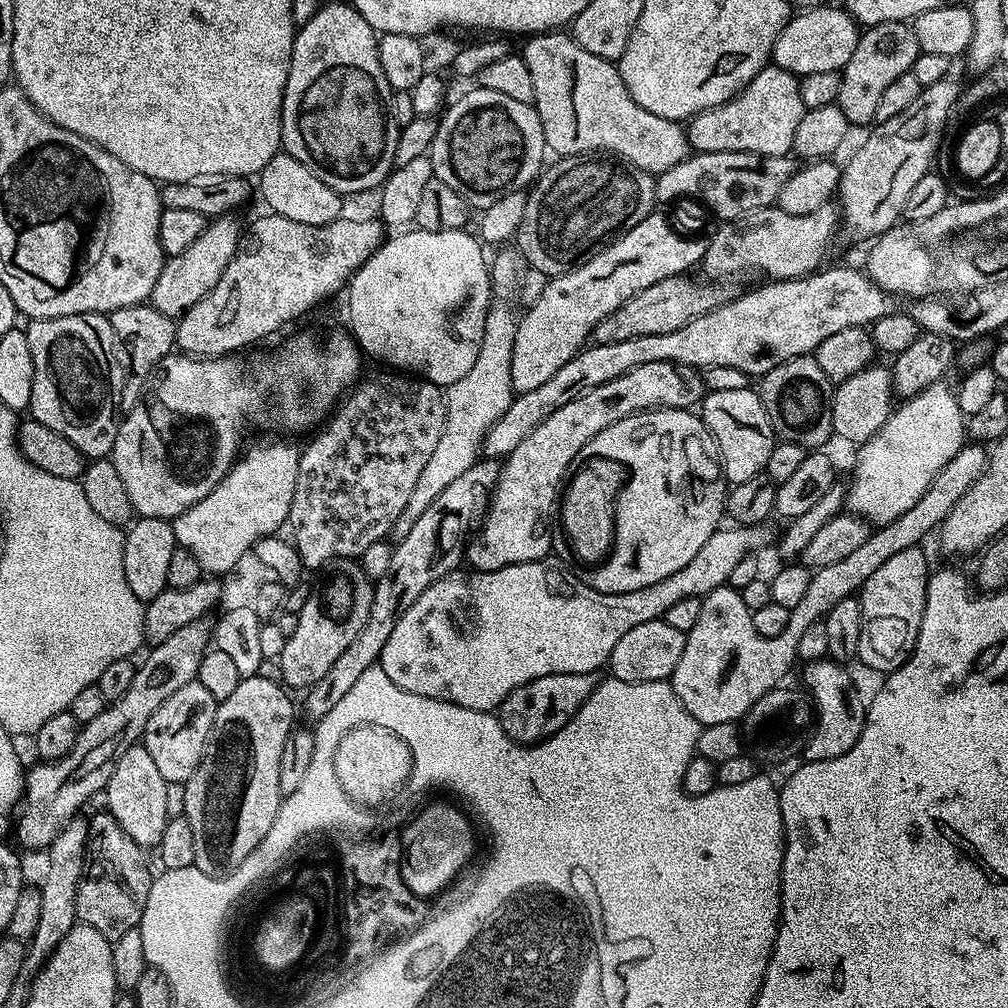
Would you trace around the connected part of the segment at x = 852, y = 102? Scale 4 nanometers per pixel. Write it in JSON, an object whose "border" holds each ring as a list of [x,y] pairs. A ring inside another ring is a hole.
{"border":[[[891,20],[885,24],[865,27],[861,31],[858,46],[854,50],[854,54],[850,54],[850,62],[846,62],[846,66],[840,72],[842,86],[838,90],[838,98],[835,103],[836,107],[840,108],[842,114],[848,119],[849,125],[856,126],[856,124],[868,123],[871,125],[875,121],[878,102],[882,98],[886,86],[890,86],[890,82],[894,82],[894,78],[912,71],[912,64],[920,53],[920,47],[913,38],[912,31],[907,23]]]}

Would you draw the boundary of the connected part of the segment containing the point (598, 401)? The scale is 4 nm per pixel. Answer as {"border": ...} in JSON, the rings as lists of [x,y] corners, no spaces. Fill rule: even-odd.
{"border":[[[650,362],[646,366],[638,366],[613,381],[594,386],[554,410],[526,438],[522,438],[522,442],[518,442],[515,450],[508,453],[503,461],[499,480],[490,496],[490,509],[482,532],[482,546],[474,549],[470,558],[472,566],[480,572],[493,572],[510,564],[545,559],[552,546],[552,520],[555,521],[562,485],[569,475],[574,454],[578,454],[578,450],[582,450],[582,446],[586,446],[586,442],[590,442],[594,434],[606,430],[606,426],[614,426],[614,422],[622,418],[657,408],[688,408],[691,405],[692,388],[684,381],[683,374],[685,375],[677,365],[666,362]]]}

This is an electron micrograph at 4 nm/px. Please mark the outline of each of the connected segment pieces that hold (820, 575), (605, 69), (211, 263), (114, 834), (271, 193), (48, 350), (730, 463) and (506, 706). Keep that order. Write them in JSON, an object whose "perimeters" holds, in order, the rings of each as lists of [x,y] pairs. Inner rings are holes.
{"perimeters":[[[[975,442],[969,443],[958,454],[954,454],[942,474],[932,483],[932,488],[914,506],[910,506],[906,514],[869,531],[866,542],[846,554],[846,558],[815,569],[802,602],[791,609],[792,617],[778,638],[766,638],[754,630],[752,612],[746,602],[742,602],[737,589],[727,586],[716,588],[710,595],[703,597],[698,622],[694,622],[694,630],[686,633],[682,658],[678,658],[678,666],[670,677],[674,694],[696,719],[697,725],[743,721],[743,716],[747,717],[751,713],[758,698],[773,691],[779,685],[776,683],[791,670],[792,664],[797,663],[796,651],[804,631],[821,623],[824,615],[834,610],[838,602],[859,593],[866,578],[870,578],[870,574],[874,574],[882,562],[894,558],[894,554],[902,550],[917,547],[923,536],[931,532],[933,535],[946,514],[950,514],[950,510],[954,510],[954,506],[964,497],[966,490],[974,486],[974,482],[984,472],[985,463],[985,449]]],[[[563,31],[541,32],[533,35],[529,44],[522,49],[530,78],[534,82],[532,104],[542,122],[544,143],[550,149],[560,152],[561,157],[579,156],[581,154],[611,154],[625,164],[633,164],[643,172],[659,174],[670,170],[690,155],[690,143],[687,131],[677,121],[658,118],[638,106],[626,90],[619,67],[613,61],[598,58],[590,50],[582,50],[571,35]]],[[[232,218],[213,219],[211,224],[205,227],[198,242],[194,242],[194,246],[190,246],[185,252],[179,252],[165,263],[158,276],[158,282],[154,282],[154,290],[150,297],[152,308],[173,318],[183,316],[201,298],[207,296],[210,290],[214,290],[218,278],[222,278],[222,270],[226,270],[237,251],[235,222]]],[[[100,810],[88,820],[88,837],[84,847],[84,865],[76,891],[76,919],[86,926],[94,926],[98,934],[102,934],[110,941],[122,938],[126,930],[139,928],[140,919],[146,910],[146,898],[150,898],[150,886],[154,879],[154,872],[148,869],[145,849],[136,842],[120,826],[115,818],[106,810]]],[[[281,150],[276,153],[274,158],[270,158],[270,162],[266,162],[266,166],[258,174],[260,180],[260,188],[258,184],[258,192],[264,195],[264,200],[269,204],[271,211],[282,218],[290,218],[290,222],[306,222],[306,226],[322,226],[329,224],[331,220],[341,219],[340,200],[341,193],[336,192],[330,186],[326,186],[326,182],[322,182],[322,178],[318,178],[306,166],[302,166],[302,162],[298,162],[293,156]]],[[[99,312],[32,320],[27,325],[32,355],[32,389],[27,411],[31,419],[58,430],[85,458],[104,458],[116,441],[116,399],[126,381],[112,321]]],[[[751,387],[742,390],[718,390],[717,392],[708,392],[705,397],[702,419],[705,428],[708,429],[709,437],[714,441],[714,448],[720,461],[720,471],[725,481],[729,485],[741,484],[750,478],[761,475],[766,462],[770,462],[770,450],[774,450],[778,437],[770,426],[770,418],[766,414],[766,406],[760,400],[759,391],[753,390]]],[[[550,674],[546,678],[531,680],[518,686],[501,702],[498,719],[517,744],[538,744],[575,718],[576,711],[584,705],[586,698],[590,698],[597,683],[597,677],[592,674]]]]}

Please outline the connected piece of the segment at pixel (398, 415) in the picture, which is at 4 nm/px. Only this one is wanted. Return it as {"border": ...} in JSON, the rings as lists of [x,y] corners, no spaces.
{"border":[[[388,374],[392,376],[376,376],[373,380],[361,379],[355,385],[354,391],[347,397],[348,404],[341,410],[335,411],[336,418],[329,424],[324,433],[318,435],[308,449],[300,452],[300,469],[296,475],[296,485],[294,486],[294,498],[288,511],[286,521],[287,527],[292,527],[291,539],[295,548],[300,551],[300,558],[304,561],[305,569],[320,568],[323,564],[328,564],[331,560],[339,561],[341,558],[360,558],[367,548],[372,548],[380,539],[387,537],[395,526],[395,520],[406,510],[406,502],[410,502],[410,494],[414,491],[414,485],[418,482],[418,477],[422,475],[422,469],[426,467],[426,462],[430,462],[430,454],[434,454],[434,446],[438,444],[438,438],[442,436],[444,429],[444,397],[441,385],[432,384],[423,378],[413,378],[408,374]]]}

